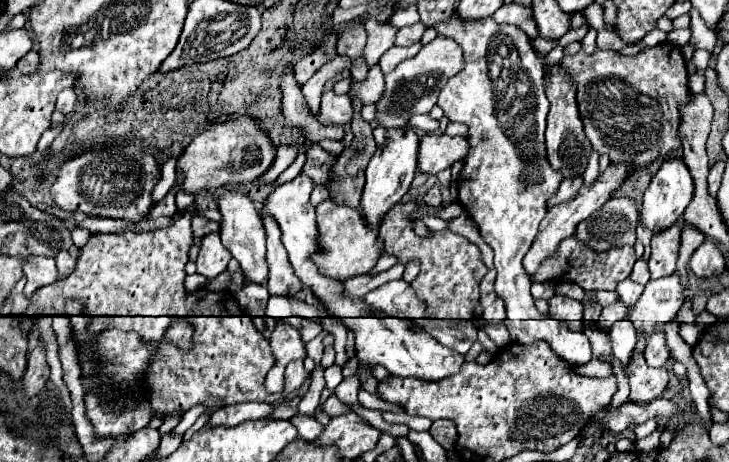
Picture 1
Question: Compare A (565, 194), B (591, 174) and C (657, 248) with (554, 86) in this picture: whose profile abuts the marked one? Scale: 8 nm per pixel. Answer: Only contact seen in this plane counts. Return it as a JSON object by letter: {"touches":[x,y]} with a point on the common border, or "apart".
{"A":{"touches":[572,177]},"B":{"touches":[587,162]},"C":"apart"}

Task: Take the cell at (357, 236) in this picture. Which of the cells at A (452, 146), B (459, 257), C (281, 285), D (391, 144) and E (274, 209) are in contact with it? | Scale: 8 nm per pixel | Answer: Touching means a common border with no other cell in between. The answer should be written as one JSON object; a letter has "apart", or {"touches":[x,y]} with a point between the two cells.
{"A":"apart","B":{"touches":[378,241]},"C":"apart","D":{"touches":[364,220]},"E":{"touches":[315,250]}}

